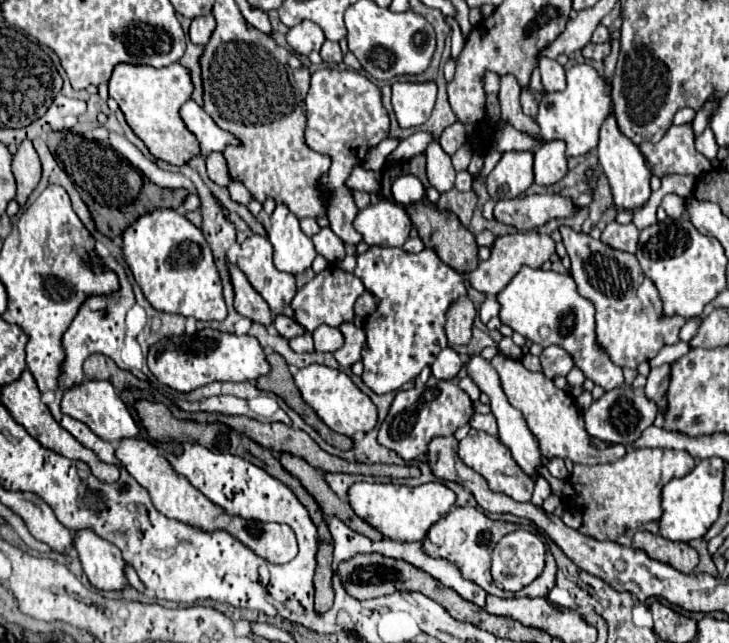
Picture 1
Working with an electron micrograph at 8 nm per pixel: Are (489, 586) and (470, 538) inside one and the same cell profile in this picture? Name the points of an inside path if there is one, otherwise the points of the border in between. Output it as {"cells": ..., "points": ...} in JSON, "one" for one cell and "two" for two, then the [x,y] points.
{"cells":"one","points":[[475,563]]}

